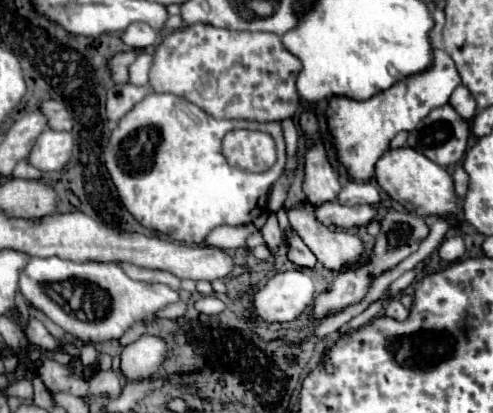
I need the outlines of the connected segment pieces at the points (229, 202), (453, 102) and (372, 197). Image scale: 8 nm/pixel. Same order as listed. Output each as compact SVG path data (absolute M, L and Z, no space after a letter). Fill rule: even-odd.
M148 94L142 102L138 102L114 128L106 148L104 162L112 176L112 182L120 194L120 200L128 208L128 212L146 228L166 234L176 242L184 244L204 244L206 236L218 226L244 226L250 224L256 216L266 210L268 190L272 182L280 176L284 168L284 136L280 122L248 122L248 120L216 120L200 110L196 104L174 96L174 94ZM236 128L260 130L274 138L278 148L276 164L266 172L242 172L232 168L222 152L222 138L226 132Z
M462 84L454 90L452 98L450 98L450 106L468 122L472 124L474 116L476 116L476 100L472 98L472 94L468 92L468 88L464 88Z
M348 182L346 186L342 186L338 198L340 204L344 206L354 206L354 204L380 204L380 194L376 190L376 186L372 186L370 182Z

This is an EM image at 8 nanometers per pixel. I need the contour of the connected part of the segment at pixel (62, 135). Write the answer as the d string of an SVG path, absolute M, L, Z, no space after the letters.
M48 128L36 140L36 146L32 148L28 160L42 172L62 170L72 156L72 148L74 148L72 132L56 132Z

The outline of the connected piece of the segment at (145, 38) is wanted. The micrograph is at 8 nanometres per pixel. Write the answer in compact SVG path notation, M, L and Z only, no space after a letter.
M136 22L128 26L128 30L124 30L122 34L122 42L132 48L150 48L156 44L156 38L158 38L158 32L144 22Z

